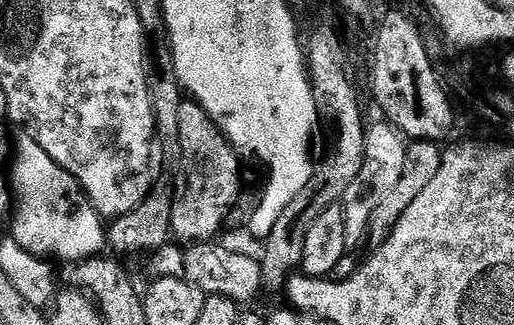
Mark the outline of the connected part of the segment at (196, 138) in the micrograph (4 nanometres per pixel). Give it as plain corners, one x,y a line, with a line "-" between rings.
184,98
180,111
181,134
185,167
178,178
175,199
172,202
170,235
176,241
190,246
216,239
219,227
231,204
238,196
240,153
228,142
206,112
190,98

